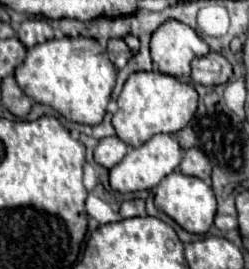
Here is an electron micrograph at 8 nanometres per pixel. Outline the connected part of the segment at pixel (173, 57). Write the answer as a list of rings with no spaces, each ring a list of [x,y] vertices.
[[[165,21],[151,35],[151,59],[161,73],[189,77],[191,61],[209,53],[201,37],[179,21]]]

